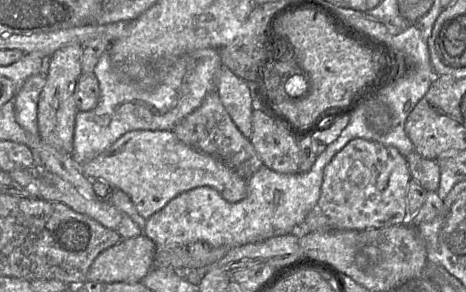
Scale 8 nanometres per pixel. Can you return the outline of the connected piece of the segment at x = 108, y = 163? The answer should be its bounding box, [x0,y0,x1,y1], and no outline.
[80,130,247,219]

